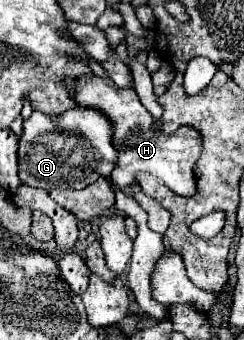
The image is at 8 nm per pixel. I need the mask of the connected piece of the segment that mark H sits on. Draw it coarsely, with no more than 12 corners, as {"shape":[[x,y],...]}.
{"shape":[[84,74],[72,100],[104,110],[120,156],[112,182],[150,172],[180,196],[196,192],[200,134],[170,136],[133,88]]}

